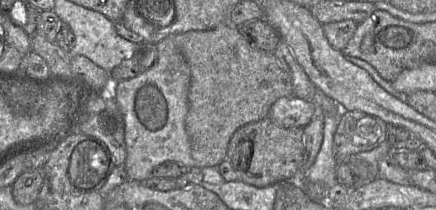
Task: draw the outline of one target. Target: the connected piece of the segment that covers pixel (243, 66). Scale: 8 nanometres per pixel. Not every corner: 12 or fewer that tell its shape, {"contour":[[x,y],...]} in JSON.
{"contour":[[229,23],[177,34],[196,167],[293,96],[274,53]]}

